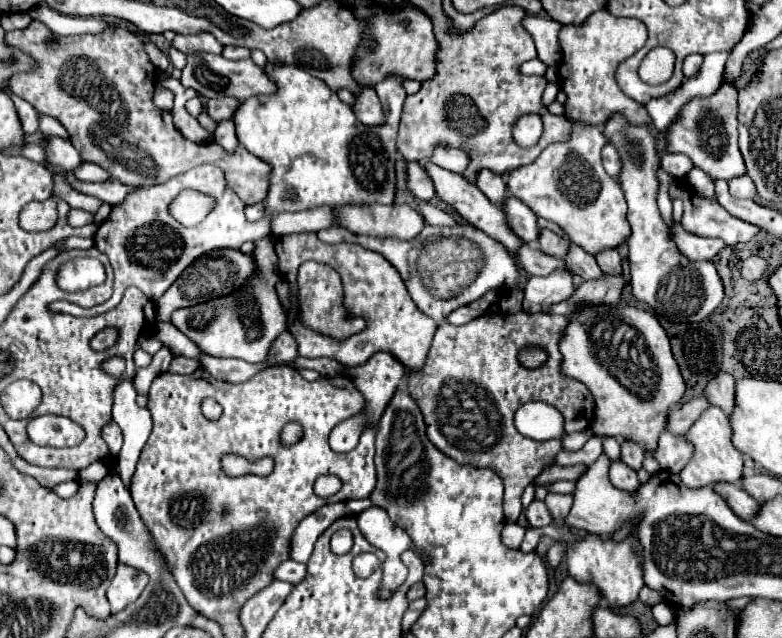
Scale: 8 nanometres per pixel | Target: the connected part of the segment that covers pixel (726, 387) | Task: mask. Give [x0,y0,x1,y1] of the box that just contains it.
[705,369,735,413]

